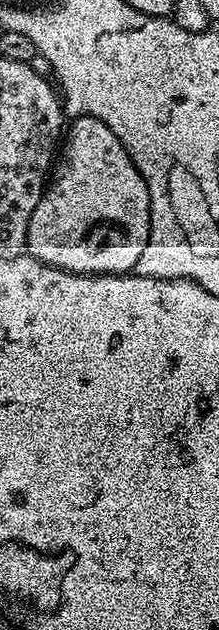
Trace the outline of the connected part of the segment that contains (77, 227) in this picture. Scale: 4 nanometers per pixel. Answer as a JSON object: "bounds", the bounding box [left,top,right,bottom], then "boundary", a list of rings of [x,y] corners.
{"bounds":[26,115,150,275],"boundary":[[[89,115],[75,116],[75,118],[67,124],[66,138],[62,143],[62,150],[59,152],[58,162],[54,167],[54,174],[51,176],[43,197],[38,201],[38,205],[30,217],[28,241],[26,244],[27,254],[33,255],[40,263],[45,263],[46,265],[57,267],[58,269],[69,271],[70,273],[78,273],[79,275],[127,275],[135,268],[138,257],[142,257],[142,249],[146,249],[146,241],[148,240],[149,233],[150,193],[146,189],[146,181],[138,173],[134,161],[129,157],[128,150],[124,148],[122,141],[118,141],[118,137],[114,137],[110,125],[106,125],[102,121],[98,121]]]}

